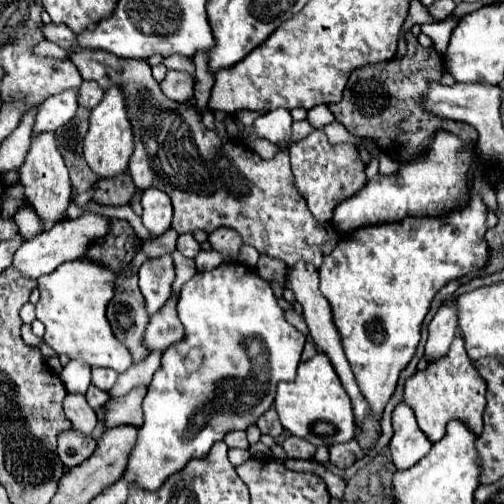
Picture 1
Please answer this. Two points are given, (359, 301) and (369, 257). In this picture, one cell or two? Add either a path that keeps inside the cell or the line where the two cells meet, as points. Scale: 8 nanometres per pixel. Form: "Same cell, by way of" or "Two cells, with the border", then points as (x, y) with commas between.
Same cell, by way of (356, 292)

